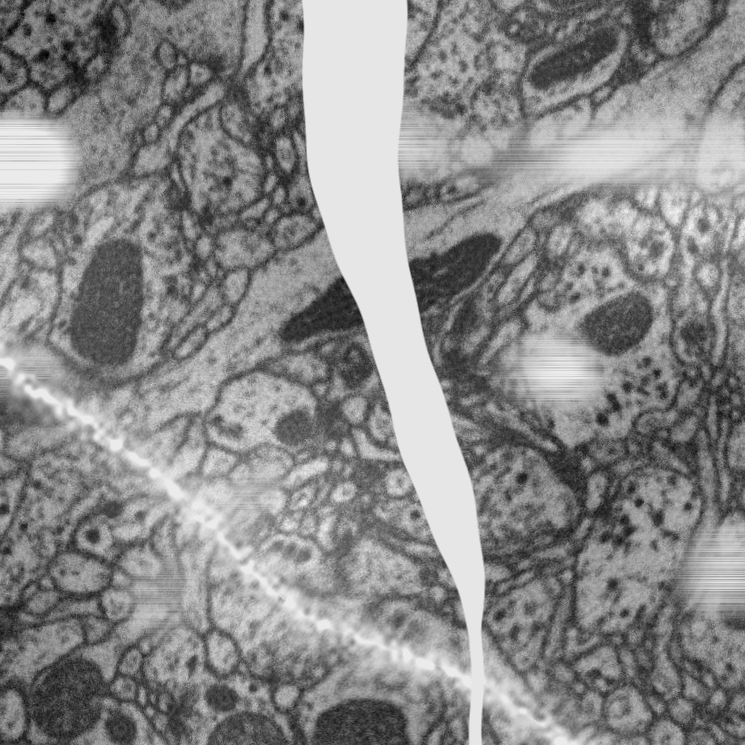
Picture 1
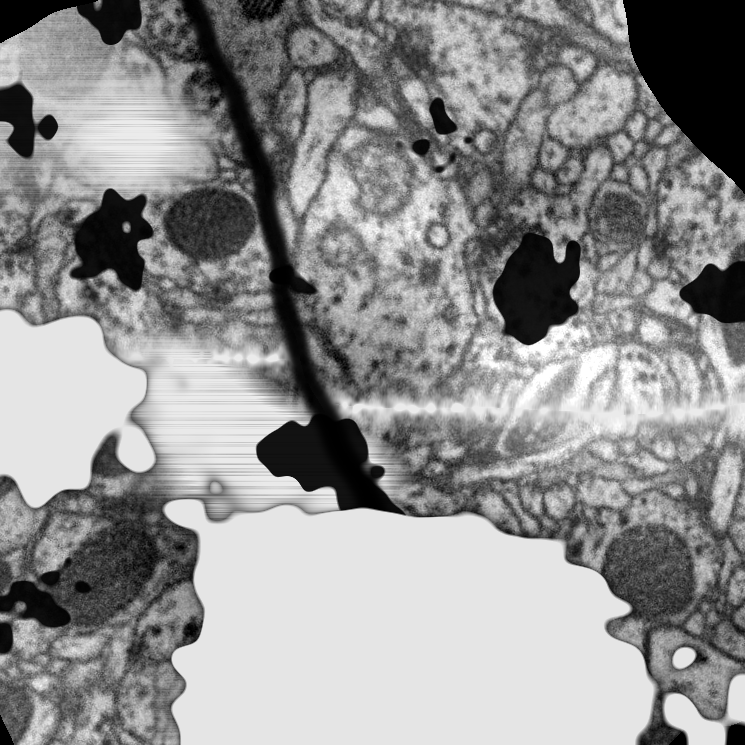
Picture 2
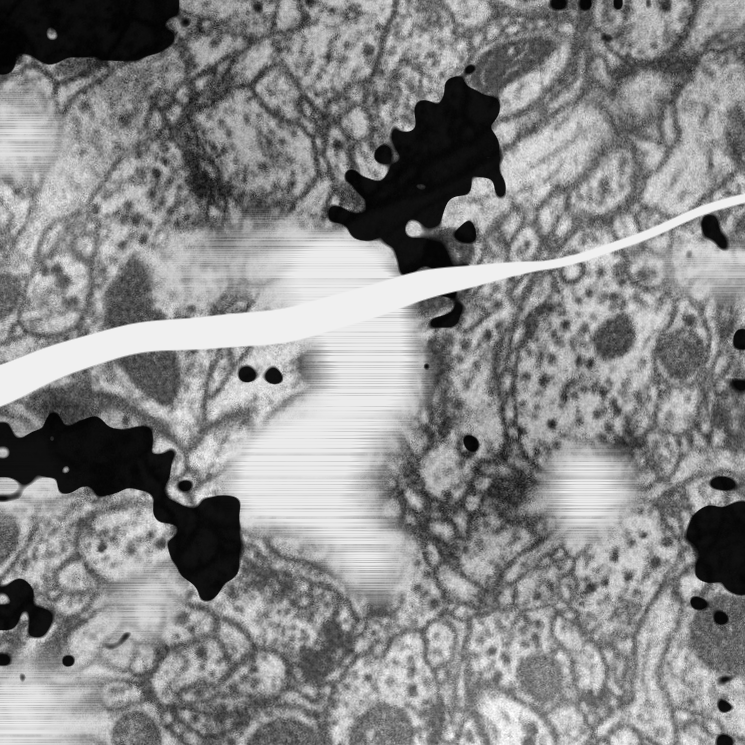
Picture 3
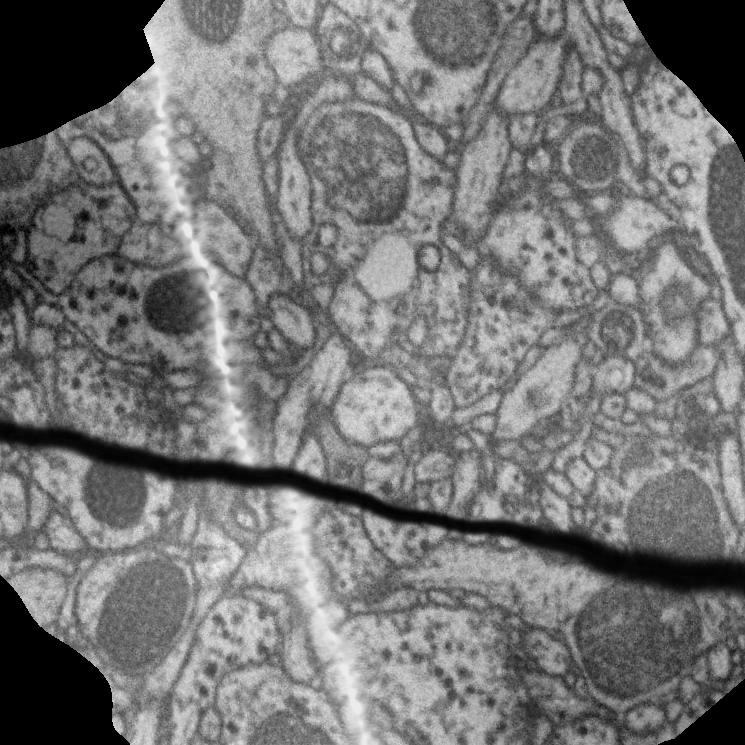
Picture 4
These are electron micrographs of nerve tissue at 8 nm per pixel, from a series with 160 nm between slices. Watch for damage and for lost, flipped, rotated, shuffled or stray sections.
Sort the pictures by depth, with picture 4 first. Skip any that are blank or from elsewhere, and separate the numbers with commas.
4, 2, 3, 1

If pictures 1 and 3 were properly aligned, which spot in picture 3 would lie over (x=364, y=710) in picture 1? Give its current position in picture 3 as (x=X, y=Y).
(x=386, y=716)

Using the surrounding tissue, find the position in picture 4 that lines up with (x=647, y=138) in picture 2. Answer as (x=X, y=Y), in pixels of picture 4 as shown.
(x=607, y=74)

